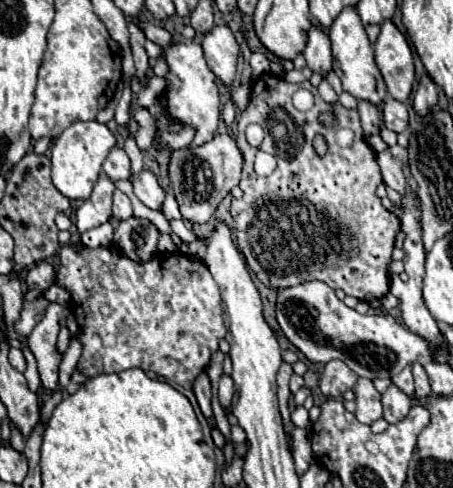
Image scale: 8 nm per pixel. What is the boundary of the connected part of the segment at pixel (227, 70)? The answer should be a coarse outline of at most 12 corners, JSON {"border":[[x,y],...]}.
{"border":[[215,26],[203,38],[211,72],[231,84],[239,56],[229,26]]}

